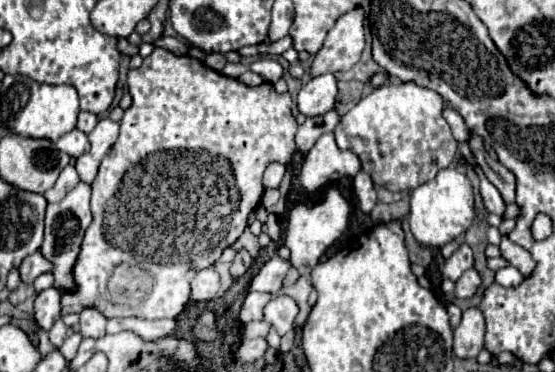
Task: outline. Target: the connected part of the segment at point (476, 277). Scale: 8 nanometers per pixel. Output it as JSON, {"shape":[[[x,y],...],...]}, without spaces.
{"shape":[[[470,268],[454,284],[456,286],[454,286],[452,298],[470,298],[478,290],[478,286],[482,284],[482,280],[480,280],[480,274],[474,268]]]}

